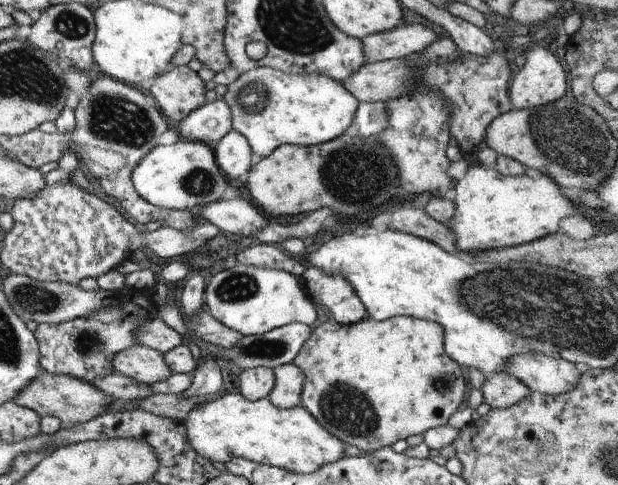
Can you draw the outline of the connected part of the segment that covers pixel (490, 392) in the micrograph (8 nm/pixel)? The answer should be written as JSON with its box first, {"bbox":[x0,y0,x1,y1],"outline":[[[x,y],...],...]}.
{"bbox":[478,373,533,409],"outline":[[[493,373],[486,375],[482,386],[478,389],[482,392],[484,403],[490,408],[506,409],[528,397],[533,391],[510,373]]]}

